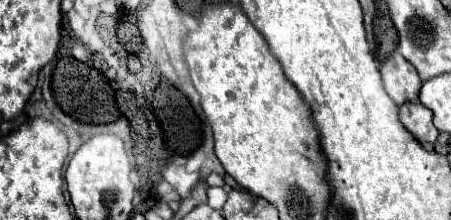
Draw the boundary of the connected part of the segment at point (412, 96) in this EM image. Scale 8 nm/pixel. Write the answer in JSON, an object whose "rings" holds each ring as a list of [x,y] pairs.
{"rings":[[[394,51],[386,61],[380,65],[382,81],[386,87],[386,93],[394,99],[394,103],[402,105],[406,101],[416,101],[418,91],[422,87],[422,81],[412,67],[398,51]]]}

